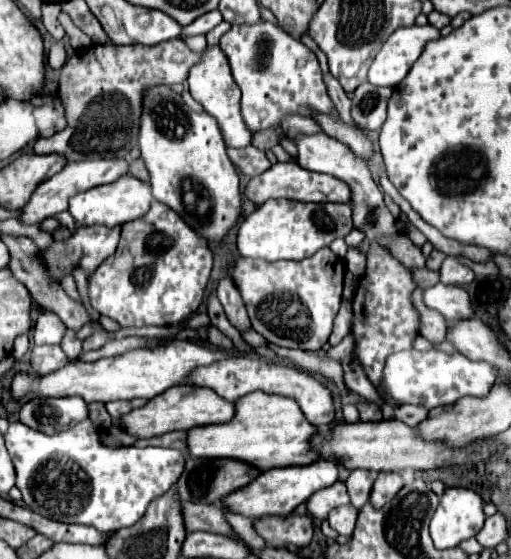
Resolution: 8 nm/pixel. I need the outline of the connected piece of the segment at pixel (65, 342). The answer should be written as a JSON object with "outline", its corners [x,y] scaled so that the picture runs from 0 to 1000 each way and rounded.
{"outline":[[[131,589],[119,612],[119,623],[139,648],[147,646],[160,628],[160,614],[159,608],[151,606],[147,592]]]}

